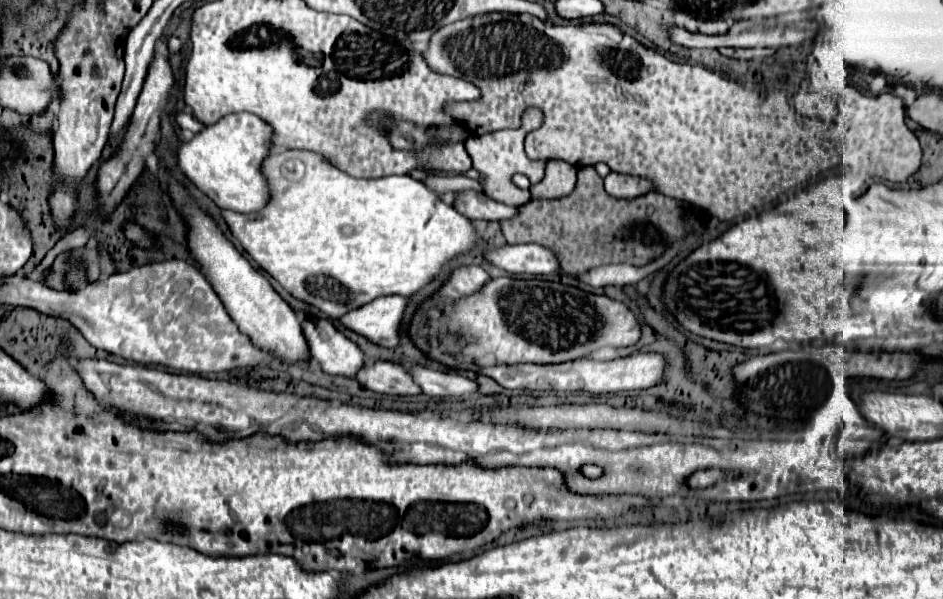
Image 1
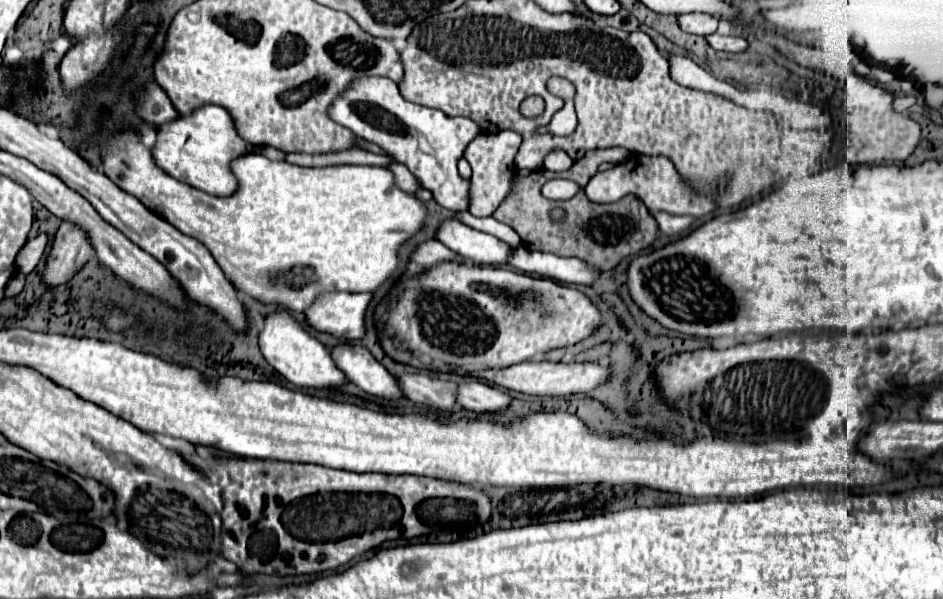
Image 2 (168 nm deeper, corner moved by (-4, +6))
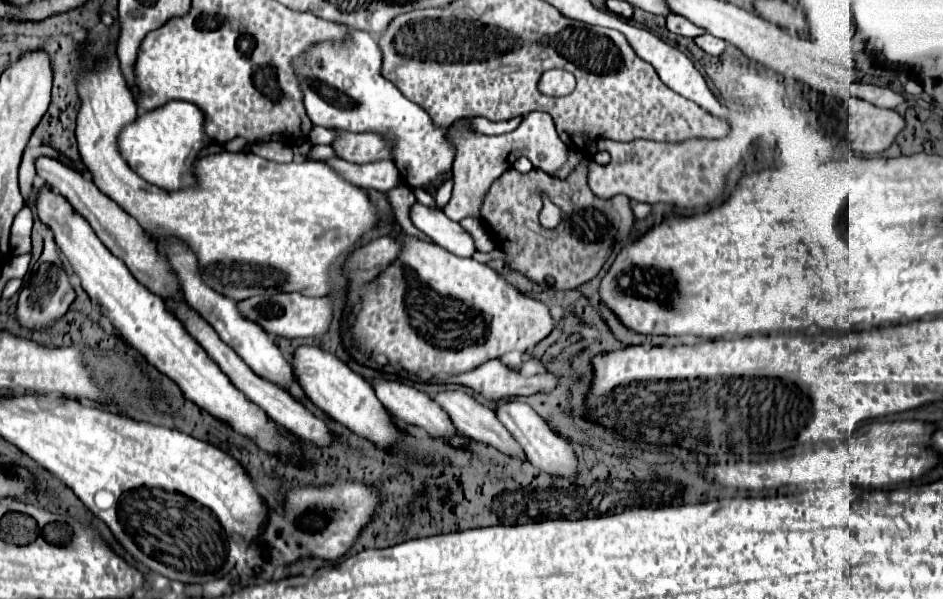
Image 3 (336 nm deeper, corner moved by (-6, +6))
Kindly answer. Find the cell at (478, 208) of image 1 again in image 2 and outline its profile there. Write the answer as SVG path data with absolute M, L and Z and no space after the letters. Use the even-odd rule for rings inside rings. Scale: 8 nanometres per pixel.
M362 77L360 81L354 81L354 85L350 85L346 89L346 93L334 101L334 105L330 107L330 117L336 123L352 129L358 137L386 149L388 155L392 159L396 159L398 163L404 163L420 179L424 189L430 189L434 193L434 199L442 207L452 209L452 211L466 211L470 207L470 181L460 177L456 163L462 157L466 145L480 133L480 127L472 119L450 117L438 109L410 103L400 95L398 85L394 81L384 79L384 77Z

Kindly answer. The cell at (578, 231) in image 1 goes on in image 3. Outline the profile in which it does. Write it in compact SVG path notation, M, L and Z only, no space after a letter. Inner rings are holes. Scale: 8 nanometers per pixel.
M578 165L564 181L540 169L532 169L530 173L508 169L486 193L480 209L480 221L496 233L502 251L508 255L510 269L540 285L546 283L554 289L576 289L596 277L618 239L628 239L634 217L628 197L596 197L586 183L586 167ZM538 191L546 191L550 201L562 211L560 225L554 229L544 229L538 223L538 213L542 209Z

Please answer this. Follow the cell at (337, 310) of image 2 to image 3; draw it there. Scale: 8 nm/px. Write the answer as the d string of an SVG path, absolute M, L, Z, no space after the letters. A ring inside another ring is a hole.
M274 293L274 295L256 295L250 299L238 301L240 311L250 319L256 321L270 337L314 337L328 331L332 321L332 307L326 297L304 297L300 293Z

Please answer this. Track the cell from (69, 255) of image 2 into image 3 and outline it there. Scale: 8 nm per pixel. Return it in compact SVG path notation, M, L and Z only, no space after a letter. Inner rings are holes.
M48 233L44 237L44 251L42 251L40 259L32 265L30 277L24 277L22 289L18 293L16 321L20 327L24 327L28 331L40 331L44 327L54 325L60 317L64 317L72 301L74 301L74 289L68 281L68 273L64 271L60 257L58 257L58 247L56 247L52 235Z

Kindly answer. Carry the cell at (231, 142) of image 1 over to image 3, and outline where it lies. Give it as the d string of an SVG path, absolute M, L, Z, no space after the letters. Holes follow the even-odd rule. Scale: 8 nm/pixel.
M168 101L156 111L152 109L138 115L132 125L124 125L118 137L118 147L130 169L144 177L144 181L166 191L176 191L192 185L194 177L190 173L190 163L194 163L198 153L212 143L202 129L204 117L196 105L188 101Z

